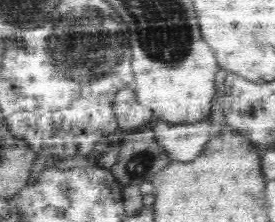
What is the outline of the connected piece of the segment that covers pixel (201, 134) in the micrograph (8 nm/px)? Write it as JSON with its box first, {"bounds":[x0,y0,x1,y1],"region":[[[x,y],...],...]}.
{"bounds":[152,117,221,162],"region":[[[206,117],[192,125],[172,125],[158,120],[152,129],[155,139],[172,161],[190,162],[198,158],[205,145],[220,134],[221,128]]]}

